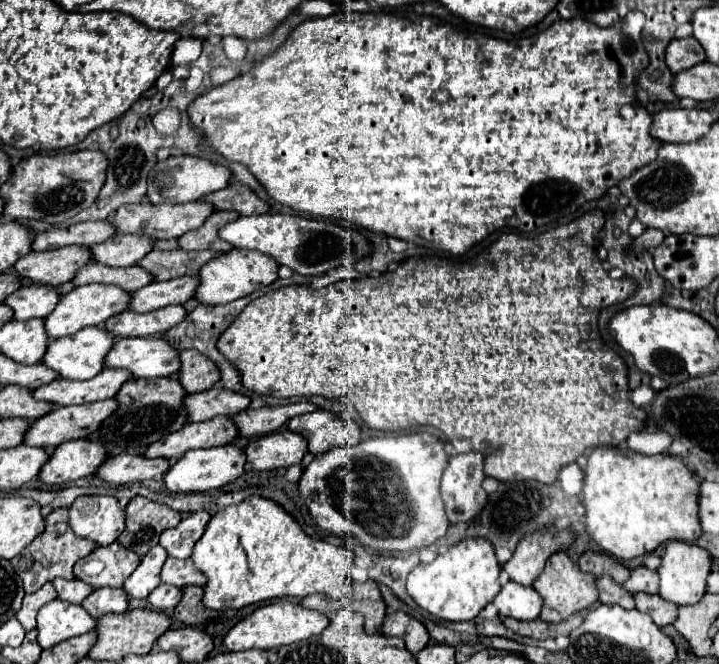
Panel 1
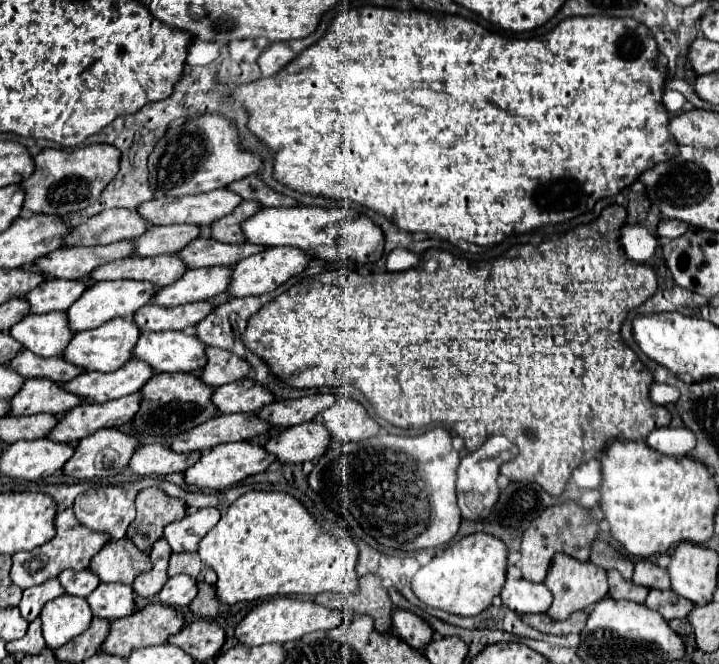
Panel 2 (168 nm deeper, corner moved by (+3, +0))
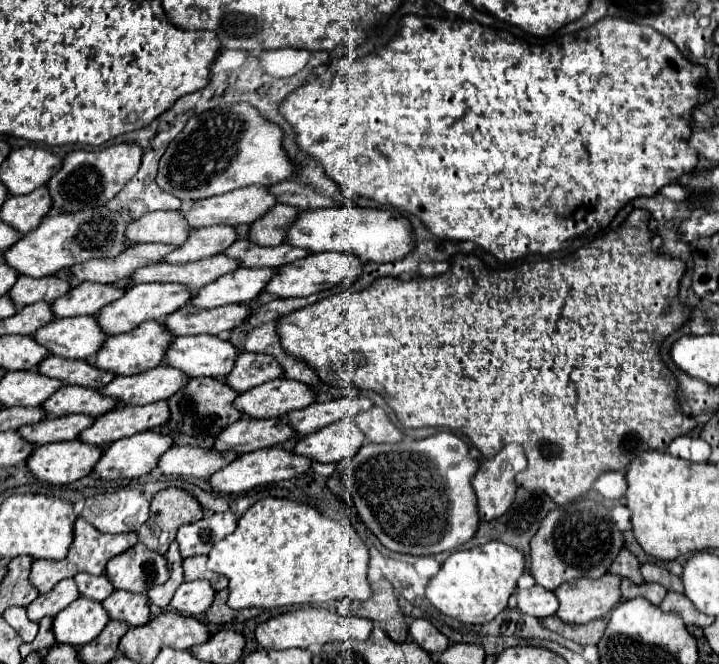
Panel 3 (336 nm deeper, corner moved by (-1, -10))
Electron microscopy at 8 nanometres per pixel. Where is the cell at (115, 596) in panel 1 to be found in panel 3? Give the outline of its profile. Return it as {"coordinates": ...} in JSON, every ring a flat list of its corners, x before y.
{"coordinates":[[113,591,105,601,103,607,107,609,111,619,125,621,133,627,145,625,151,617,149,611,149,597,145,593,129,593,129,591]]}

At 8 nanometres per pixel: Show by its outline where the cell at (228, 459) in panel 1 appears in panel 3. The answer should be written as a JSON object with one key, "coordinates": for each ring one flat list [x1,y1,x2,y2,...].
{"coordinates":[[271,447,271,449,257,449,251,453,243,453,239,459,235,459,233,463,229,463,227,467,223,467,221,471,213,473,209,483,213,487,213,491,217,493,245,493,251,491,259,485,267,485,267,483,275,483,275,481,283,481,283,479,291,479,297,475,303,475,311,469,313,461,305,459,303,455,285,451,281,447]]}

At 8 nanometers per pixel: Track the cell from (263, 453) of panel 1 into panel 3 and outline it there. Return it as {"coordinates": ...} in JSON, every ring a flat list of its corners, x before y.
{"coordinates":[[343,419,303,437,295,447,295,453,315,459,319,463,339,463,355,455,363,443,365,435,361,433,361,429,353,421]]}

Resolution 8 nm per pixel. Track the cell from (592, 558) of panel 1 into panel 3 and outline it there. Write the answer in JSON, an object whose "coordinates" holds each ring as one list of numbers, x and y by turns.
{"coordinates":[[623,549,623,551,615,557,615,561,611,563,609,573,615,573,615,575,619,575,619,577,629,577,633,583,643,585,645,581,643,581,643,577,641,577,639,567,641,567,641,565,639,565,637,557,635,557,629,549]]}

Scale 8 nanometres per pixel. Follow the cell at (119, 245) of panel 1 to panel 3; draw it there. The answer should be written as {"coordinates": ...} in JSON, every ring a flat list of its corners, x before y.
{"coordinates":[[211,225,195,229,189,239,165,257,167,263,189,263,223,253,237,241,237,229,231,225]]}

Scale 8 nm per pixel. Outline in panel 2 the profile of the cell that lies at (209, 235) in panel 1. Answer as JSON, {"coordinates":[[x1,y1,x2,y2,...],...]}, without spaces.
{"coordinates":[[241,201,241,205,237,205,229,215,211,223,211,239,219,241,219,243,243,241,243,235,239,233,239,225,243,223,243,219,251,217,257,211,259,211,259,205,255,205,253,201]]}

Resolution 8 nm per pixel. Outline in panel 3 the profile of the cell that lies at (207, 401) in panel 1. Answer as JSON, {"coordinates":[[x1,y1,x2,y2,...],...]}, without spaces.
{"coordinates":[[273,379,273,381,267,381,259,387,253,387,251,391,247,393,241,393,237,399,235,399,235,407,241,407,241,411,249,417,259,417,259,419,269,419,267,415,287,415,289,411,295,411,295,409,303,409,307,405,311,405,315,401,315,391,309,389,305,383,301,381,293,381,293,379]]}

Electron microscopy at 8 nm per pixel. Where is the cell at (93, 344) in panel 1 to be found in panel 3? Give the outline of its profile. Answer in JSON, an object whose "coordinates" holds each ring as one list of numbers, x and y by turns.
{"coordinates":[[147,321,135,331,111,335,107,343,101,347,101,351,97,353,95,367,103,367,105,371,115,371,117,375,135,375,135,373,149,371,161,365,171,341,173,341,173,335,161,321]]}

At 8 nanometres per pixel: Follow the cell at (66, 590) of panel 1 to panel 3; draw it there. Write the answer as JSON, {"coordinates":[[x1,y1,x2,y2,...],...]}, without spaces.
{"coordinates":[[79,573,73,579,75,579,77,587,79,587,79,593,83,597,89,597,89,599,95,599,95,601,103,601,115,591,115,587,107,579,107,575,95,577,95,575,89,575,89,573]]}

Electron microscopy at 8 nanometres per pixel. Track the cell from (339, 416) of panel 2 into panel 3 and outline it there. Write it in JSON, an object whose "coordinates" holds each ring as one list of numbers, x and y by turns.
{"coordinates":[[371,407,369,411,363,411,357,415,357,425,365,433,365,439,369,443,399,443,403,441,403,431,397,429,387,413,381,407]]}

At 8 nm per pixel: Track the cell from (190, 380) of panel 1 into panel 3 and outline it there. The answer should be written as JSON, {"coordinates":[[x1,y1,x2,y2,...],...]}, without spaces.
{"coordinates":[[241,353,233,371,227,375,227,385,243,393,281,375,283,375,283,367,275,361,275,357,259,355,259,353]]}

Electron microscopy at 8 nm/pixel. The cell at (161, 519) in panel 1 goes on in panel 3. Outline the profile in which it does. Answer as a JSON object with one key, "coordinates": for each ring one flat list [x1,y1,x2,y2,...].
{"coordinates":[[169,487,159,491,151,501,151,515,147,523,137,531,139,541,165,555,169,543,175,539,177,529,185,523,199,521,203,517,203,507,185,489]]}

